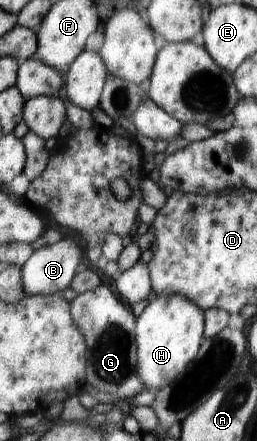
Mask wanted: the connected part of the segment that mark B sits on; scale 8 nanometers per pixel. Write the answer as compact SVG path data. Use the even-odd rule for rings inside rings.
M72 236L60 243L42 248L23 267L24 283L30 296L47 296L72 288L86 252Z

